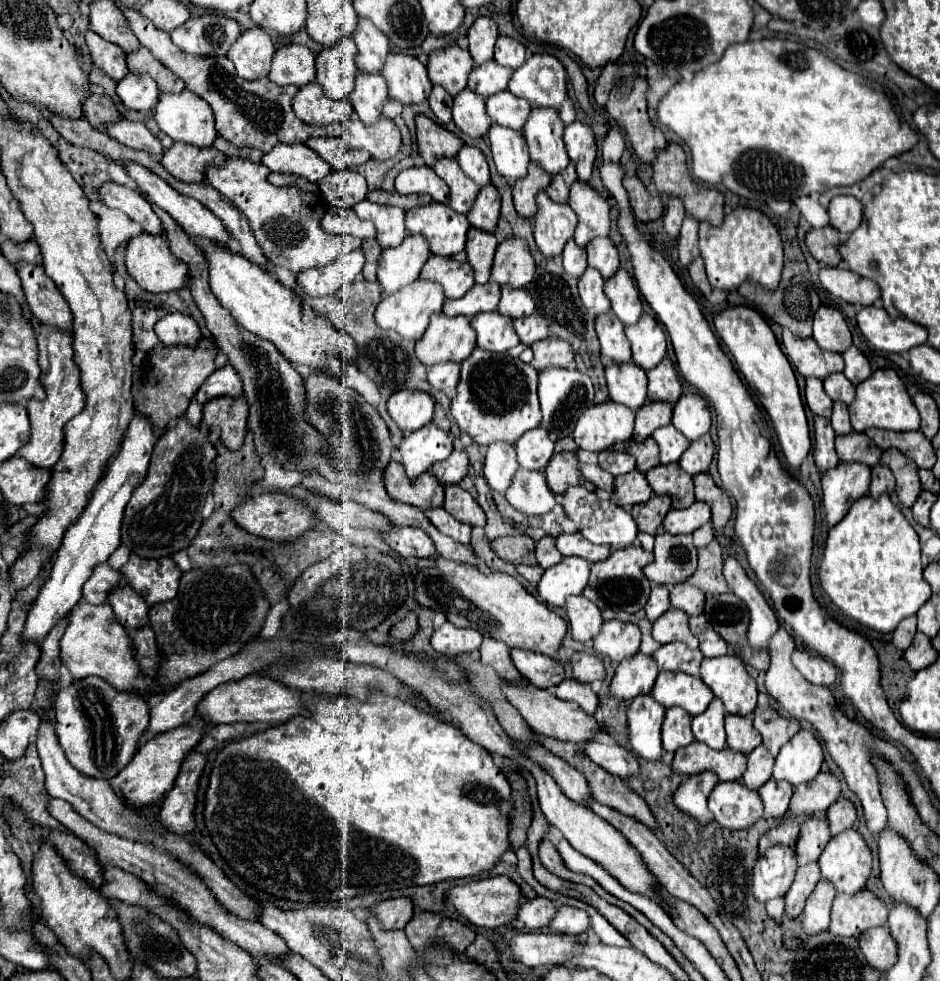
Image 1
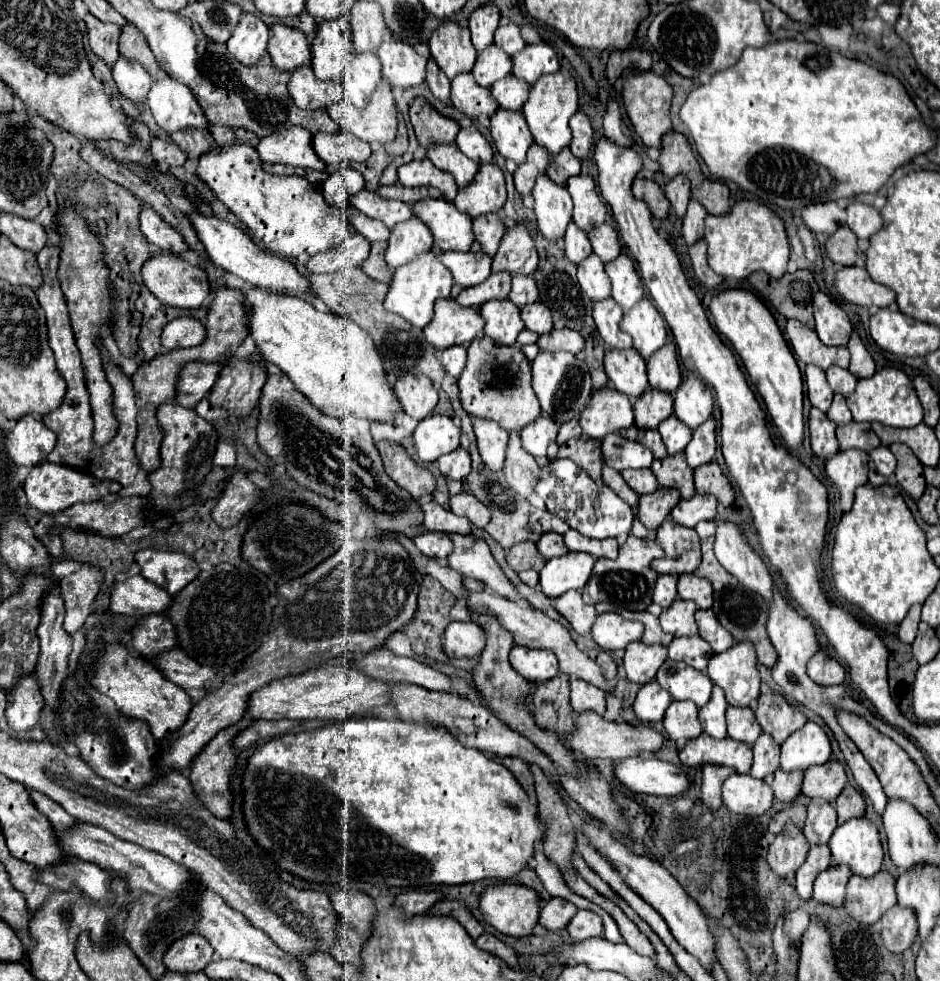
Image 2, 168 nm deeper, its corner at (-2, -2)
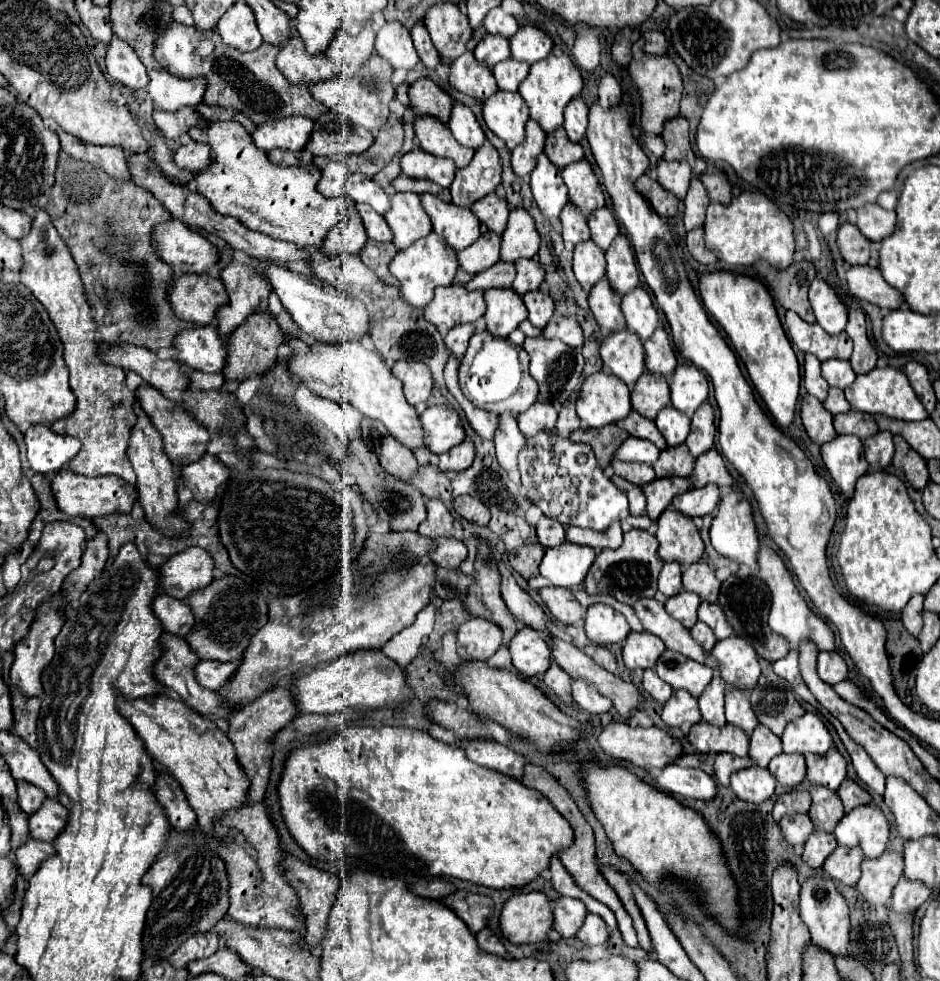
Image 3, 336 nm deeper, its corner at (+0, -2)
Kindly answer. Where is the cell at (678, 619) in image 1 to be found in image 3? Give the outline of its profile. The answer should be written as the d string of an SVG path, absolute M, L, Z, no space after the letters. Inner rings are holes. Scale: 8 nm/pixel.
M683 590L683 592L679 592L677 596L669 598L669 600L665 602L665 608L667 608L667 612L669 612L675 620L679 620L685 628L693 628L693 624L697 622L697 608L699 608L699 604L701 604L701 600L699 600L697 594Z

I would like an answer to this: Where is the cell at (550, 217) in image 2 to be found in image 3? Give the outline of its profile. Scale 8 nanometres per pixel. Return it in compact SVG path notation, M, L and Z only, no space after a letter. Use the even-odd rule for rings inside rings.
M545 154L537 158L537 166L531 172L531 190L543 216L549 220L559 218L563 206L567 204L567 188L559 168Z

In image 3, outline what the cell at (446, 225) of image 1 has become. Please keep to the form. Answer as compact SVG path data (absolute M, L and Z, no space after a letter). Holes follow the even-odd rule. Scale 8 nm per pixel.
M423 194L421 204L433 222L433 230L445 236L447 244L457 252L471 246L479 236L479 220L469 208L457 208L433 194Z

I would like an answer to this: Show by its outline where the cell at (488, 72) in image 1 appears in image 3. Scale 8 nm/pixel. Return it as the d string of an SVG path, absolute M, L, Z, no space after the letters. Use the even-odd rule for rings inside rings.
M485 34L481 38L481 42L475 48L475 58L479 62L485 62L487 66L495 66L501 60L507 60L511 56L509 52L509 40L505 40L505 36L493 36L493 34Z

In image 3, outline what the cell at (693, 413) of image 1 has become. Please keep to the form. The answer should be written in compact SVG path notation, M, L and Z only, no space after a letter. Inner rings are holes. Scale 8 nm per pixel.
M679 364L667 382L671 388L671 404L687 416L693 416L707 400L707 378L693 364Z

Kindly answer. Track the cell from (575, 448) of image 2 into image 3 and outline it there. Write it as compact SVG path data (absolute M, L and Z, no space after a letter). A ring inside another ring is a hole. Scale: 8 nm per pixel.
M609 424L605 428L591 428L591 430L575 430L569 436L573 442L585 442L593 448L595 458L601 468L607 468L607 464L613 460L613 452L629 438L629 432L619 428L617 424Z

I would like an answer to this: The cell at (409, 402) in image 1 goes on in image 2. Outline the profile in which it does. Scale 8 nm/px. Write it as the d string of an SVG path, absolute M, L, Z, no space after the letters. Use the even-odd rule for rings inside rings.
M407 374L399 378L393 390L403 412L415 420L427 418L437 406L437 392L431 380L423 374Z

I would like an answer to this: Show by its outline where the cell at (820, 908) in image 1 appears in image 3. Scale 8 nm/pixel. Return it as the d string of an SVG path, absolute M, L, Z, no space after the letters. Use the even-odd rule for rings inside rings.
M837 846L825 860L823 870L833 880L841 880L847 886L855 886L861 876L861 848Z

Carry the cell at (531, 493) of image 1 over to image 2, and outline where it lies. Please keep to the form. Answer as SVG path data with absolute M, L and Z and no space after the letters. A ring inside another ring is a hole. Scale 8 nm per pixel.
M511 432L511 440L509 440L509 448L507 448L507 460L505 460L505 478L507 484L521 494L523 498L529 498L535 492L535 484L539 480L539 464L535 462L533 456L529 456L523 448L521 448L521 440L519 440L519 432Z

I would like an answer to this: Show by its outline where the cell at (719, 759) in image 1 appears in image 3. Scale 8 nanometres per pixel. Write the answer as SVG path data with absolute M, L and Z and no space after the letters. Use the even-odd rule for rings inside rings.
M701 720L691 726L687 738L693 744L693 748L701 754L729 752L735 756L745 756L749 752L749 736L733 724L725 724L717 728Z

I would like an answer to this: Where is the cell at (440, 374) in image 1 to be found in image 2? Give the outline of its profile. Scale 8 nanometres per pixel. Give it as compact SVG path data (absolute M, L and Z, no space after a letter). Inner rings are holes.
M453 346L453 348L443 350L441 352L443 370L457 380L459 374L463 372L463 368L465 368L465 356L467 356L467 350L463 346Z

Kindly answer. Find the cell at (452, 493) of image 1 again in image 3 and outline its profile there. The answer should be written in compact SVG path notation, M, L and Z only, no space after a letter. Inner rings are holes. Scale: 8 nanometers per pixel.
M457 496L453 500L453 508L461 518L465 518L465 520L477 524L477 526L487 526L489 520L491 520L489 508L485 504L481 504L481 500L477 500L473 496Z

